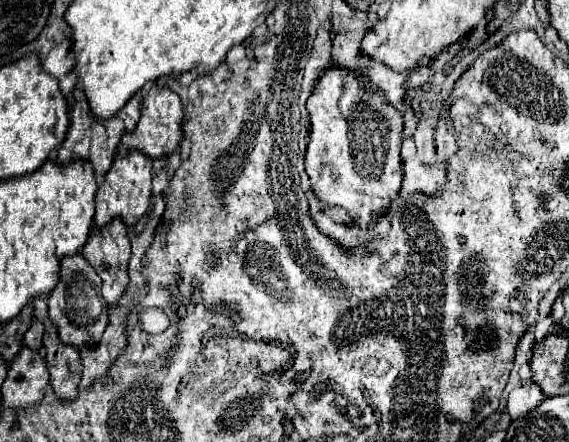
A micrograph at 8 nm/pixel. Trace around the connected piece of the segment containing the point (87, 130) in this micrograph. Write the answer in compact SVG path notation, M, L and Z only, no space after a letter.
M76 85L74 91L72 91L72 95L74 95L74 99L76 99L74 111L72 111L72 123L70 123L70 127L68 127L68 133L66 133L64 143L62 143L60 149L58 149L58 161L60 161L60 163L68 163L68 161L72 161L72 159L88 159L88 161L94 165L96 175L102 177L102 175L110 169L110 165L112 165L112 161L114 161L114 153L116 153L116 147L118 147L122 135L128 133L128 131L132 131L134 125L138 123L142 97L140 97L140 93L136 93L134 97L130 97L130 101L122 107L122 111L118 111L118 113L116 113L114 117L110 117L110 119L94 119L94 117L90 117L90 115L94 115L94 113L92 113L92 109L90 109L90 105L88 105L88 99L86 99L86 95L84 95L84 89L82 89L80 85Z

